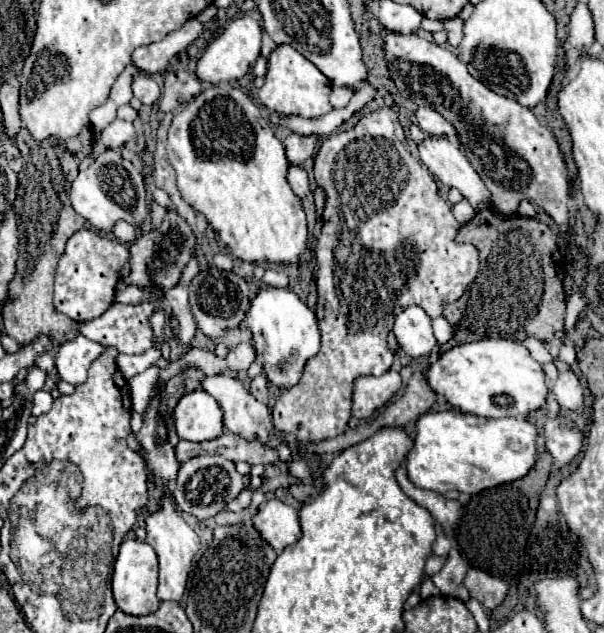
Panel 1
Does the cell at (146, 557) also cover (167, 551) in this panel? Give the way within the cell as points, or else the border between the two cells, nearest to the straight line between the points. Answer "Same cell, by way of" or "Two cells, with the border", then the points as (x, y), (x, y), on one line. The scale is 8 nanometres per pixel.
Two cells, with the border (145, 541), (157, 553), (159, 561), (157, 596), (161, 602)

